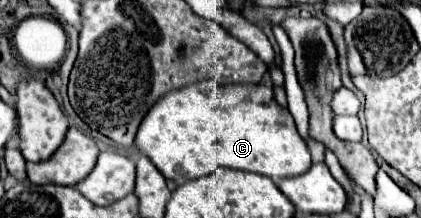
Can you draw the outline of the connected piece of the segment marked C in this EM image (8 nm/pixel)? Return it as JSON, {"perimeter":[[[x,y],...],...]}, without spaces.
{"perimeter":[[[210,79],[168,93],[148,111],[134,143],[166,179],[176,183],[204,177],[218,167],[250,171],[270,179],[298,177],[312,167],[310,151],[296,129],[294,117],[276,103],[272,89],[264,85],[218,85]]]}

